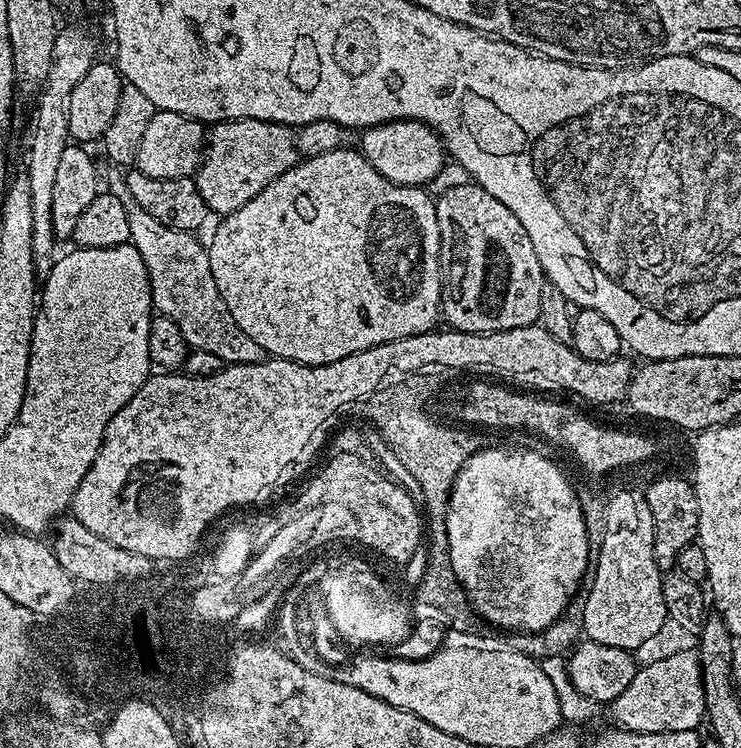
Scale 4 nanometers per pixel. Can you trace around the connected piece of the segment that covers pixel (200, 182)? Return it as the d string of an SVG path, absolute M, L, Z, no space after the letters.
M226 120L211 125L194 179L209 213L217 212L217 217L223 218L246 206L254 194L266 190L274 178L300 159L296 132L289 125L269 124L266 120Z

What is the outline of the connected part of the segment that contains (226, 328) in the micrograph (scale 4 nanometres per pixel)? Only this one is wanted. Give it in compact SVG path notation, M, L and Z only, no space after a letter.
M123 175L106 180L107 191L114 193L126 206L130 218L130 243L142 254L142 260L152 283L152 302L155 311L170 318L182 330L184 339L193 349L210 354L218 354L225 365L261 364L266 353L250 334L246 334L234 322L210 270L208 249L191 232L171 228L158 222L154 214L146 214L142 206L130 194L127 179Z

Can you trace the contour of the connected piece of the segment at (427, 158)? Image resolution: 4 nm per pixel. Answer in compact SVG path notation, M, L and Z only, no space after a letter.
M393 120L365 129L359 136L361 151L372 166L395 184L419 187L429 183L446 163L440 138L431 128L417 120Z

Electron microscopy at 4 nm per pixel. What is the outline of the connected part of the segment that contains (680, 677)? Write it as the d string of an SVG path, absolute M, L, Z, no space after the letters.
M689 649L686 651L678 652L672 656L669 656L658 662L653 662L644 667L637 667L636 673L634 674L634 682L630 682L630 686L626 686L626 690L622 690L622 694L618 694L618 698L612 701L610 705L610 711L612 711L612 716L616 719L615 723L619 727L629 731L629 732L673 732L674 730L692 730L695 731L702 724L707 712L705 710L705 686L703 679L703 661L699 656L699 651L697 649Z

